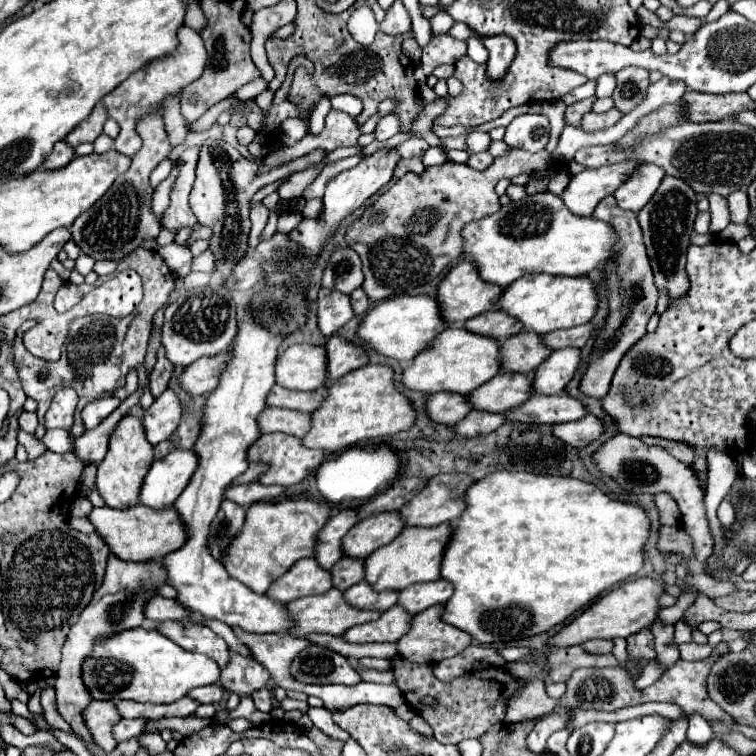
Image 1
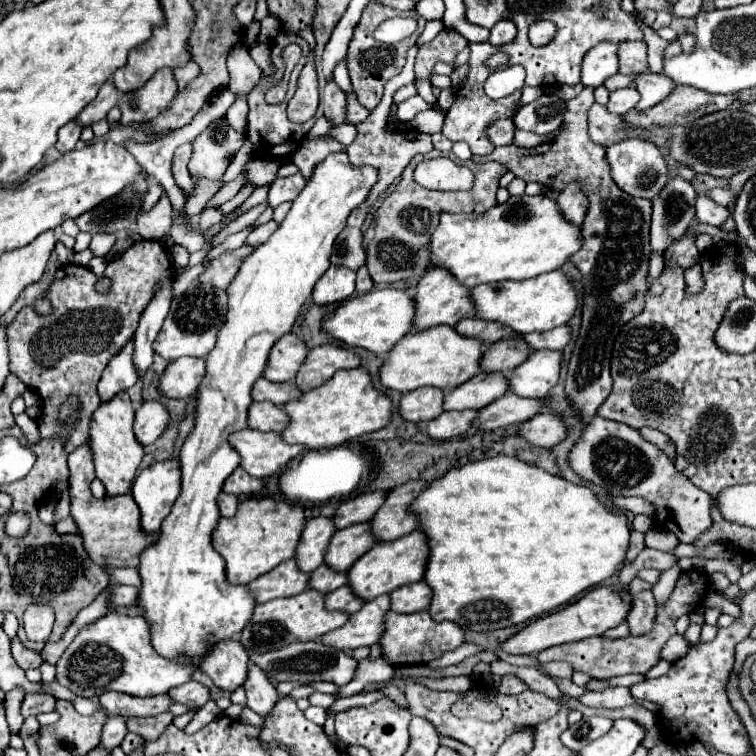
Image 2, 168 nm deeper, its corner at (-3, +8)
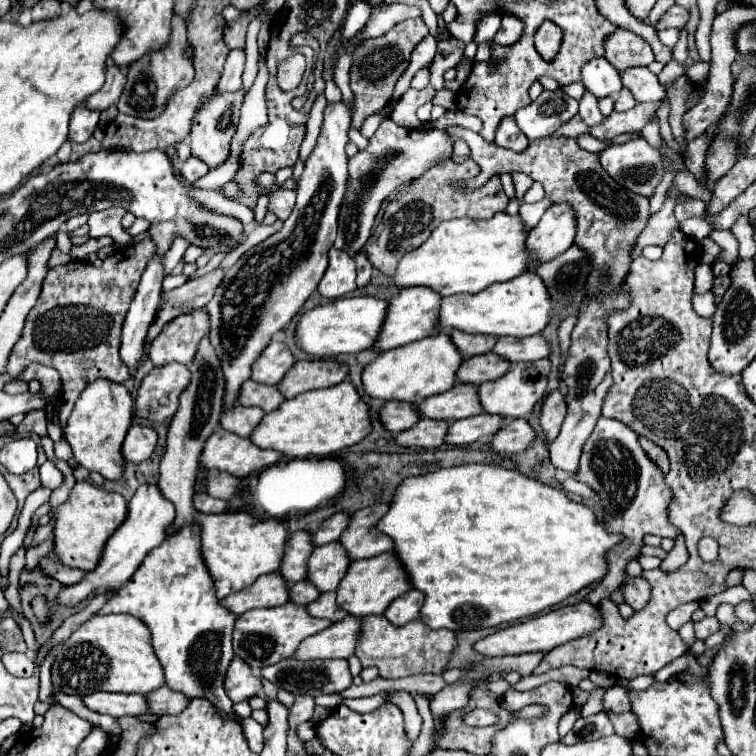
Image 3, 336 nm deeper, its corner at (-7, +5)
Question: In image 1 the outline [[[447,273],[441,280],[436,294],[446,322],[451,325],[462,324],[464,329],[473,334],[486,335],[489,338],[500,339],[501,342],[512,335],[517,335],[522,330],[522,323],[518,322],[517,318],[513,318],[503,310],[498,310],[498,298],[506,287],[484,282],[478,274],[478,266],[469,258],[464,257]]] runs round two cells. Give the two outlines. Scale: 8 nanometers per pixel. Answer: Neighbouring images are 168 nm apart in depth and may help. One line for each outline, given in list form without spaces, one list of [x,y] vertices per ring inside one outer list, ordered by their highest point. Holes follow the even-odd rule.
[[[464,257],[460,262],[454,264],[447,273],[446,277],[441,280],[436,294],[436,299],[441,305],[446,322],[451,325],[459,325],[468,319],[472,319],[472,317],[481,315],[481,313],[498,308],[498,298],[506,287],[494,286],[493,283],[484,282],[481,275],[478,274],[478,266],[469,258]]]
[[[498,308],[472,317],[472,319],[464,321],[462,325],[464,329],[473,332],[473,334],[500,339],[501,342],[512,335],[517,335],[522,330],[522,323],[518,322],[517,318],[513,318]]]

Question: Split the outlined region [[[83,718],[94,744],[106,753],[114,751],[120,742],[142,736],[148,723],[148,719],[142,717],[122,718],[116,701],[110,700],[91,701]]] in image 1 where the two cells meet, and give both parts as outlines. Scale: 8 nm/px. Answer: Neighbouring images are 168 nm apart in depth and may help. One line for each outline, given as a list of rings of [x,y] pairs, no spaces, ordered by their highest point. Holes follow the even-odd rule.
[[[93,700],[83,712],[83,718],[93,735],[94,744],[105,750],[106,753],[114,751],[118,741],[113,736],[113,726],[122,719],[117,710],[116,701]]]
[[[122,718],[119,723],[113,726],[113,736],[118,743],[124,742],[134,737],[142,736],[144,734],[145,725],[148,719],[137,718]]]

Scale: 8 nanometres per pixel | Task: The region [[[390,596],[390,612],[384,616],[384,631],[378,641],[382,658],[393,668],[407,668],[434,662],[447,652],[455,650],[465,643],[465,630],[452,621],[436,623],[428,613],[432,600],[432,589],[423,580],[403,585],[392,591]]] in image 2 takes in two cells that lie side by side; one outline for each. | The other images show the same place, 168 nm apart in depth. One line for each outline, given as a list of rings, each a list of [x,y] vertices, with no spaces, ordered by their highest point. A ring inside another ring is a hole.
[[[423,580],[417,583],[403,585],[392,591],[390,596],[390,611],[408,615],[415,611],[428,610],[432,600],[432,589]]]
[[[427,610],[415,611],[408,615],[387,612],[384,616],[384,631],[378,641],[383,660],[393,668],[407,668],[434,662],[435,659],[441,659],[447,652],[464,643],[465,630],[452,621],[434,622]]]

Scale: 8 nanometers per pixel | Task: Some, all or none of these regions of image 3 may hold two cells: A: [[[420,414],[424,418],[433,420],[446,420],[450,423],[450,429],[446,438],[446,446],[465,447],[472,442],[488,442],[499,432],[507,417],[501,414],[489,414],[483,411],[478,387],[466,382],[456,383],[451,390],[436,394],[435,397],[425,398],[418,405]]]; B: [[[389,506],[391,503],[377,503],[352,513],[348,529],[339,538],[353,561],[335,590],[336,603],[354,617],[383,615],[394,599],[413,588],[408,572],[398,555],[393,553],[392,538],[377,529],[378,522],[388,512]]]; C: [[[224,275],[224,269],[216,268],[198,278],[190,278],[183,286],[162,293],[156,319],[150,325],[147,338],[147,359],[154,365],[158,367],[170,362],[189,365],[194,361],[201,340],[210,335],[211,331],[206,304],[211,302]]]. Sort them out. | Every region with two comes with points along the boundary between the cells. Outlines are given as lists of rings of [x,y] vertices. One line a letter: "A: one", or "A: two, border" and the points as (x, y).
A: two, border (482, 411), (456, 419), (450, 423)
B: two, border (392, 551), (384, 551), (371, 557), (353, 560)
C: two, border (204, 307), (194, 308), (176, 315), (161, 328), (148, 346)

